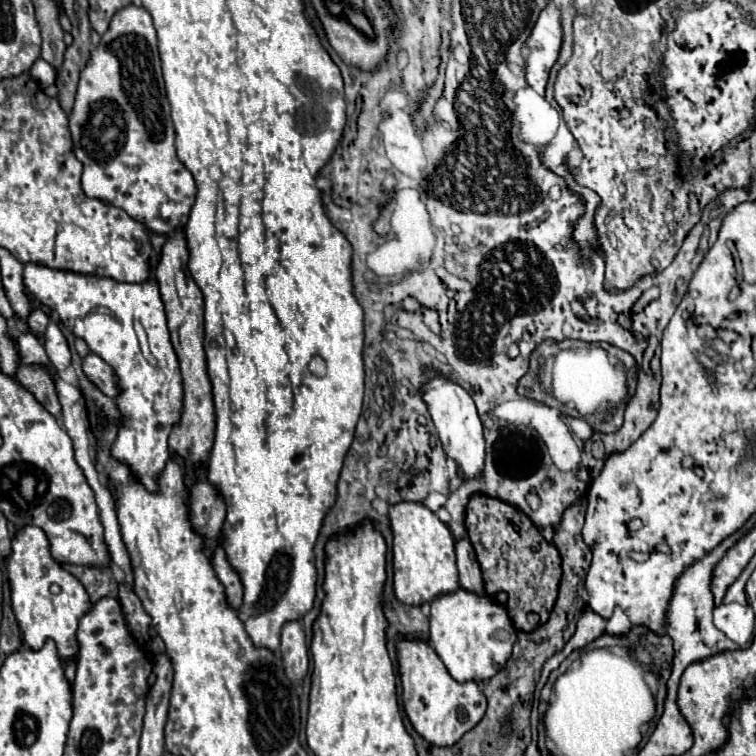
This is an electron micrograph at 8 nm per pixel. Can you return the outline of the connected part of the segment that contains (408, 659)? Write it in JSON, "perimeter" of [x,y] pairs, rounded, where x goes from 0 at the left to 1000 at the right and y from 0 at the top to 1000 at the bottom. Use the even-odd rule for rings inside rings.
{"perimeter":[[[530,843],[525,848],[525,877],[528,877],[528,896],[533,906],[533,935],[536,943],[549,962],[549,967],[567,980],[570,985],[594,988],[604,983],[612,970],[626,964],[644,938],[644,927],[639,914],[628,901],[604,903],[581,866],[573,861],[567,848],[552,851],[552,845]]]}

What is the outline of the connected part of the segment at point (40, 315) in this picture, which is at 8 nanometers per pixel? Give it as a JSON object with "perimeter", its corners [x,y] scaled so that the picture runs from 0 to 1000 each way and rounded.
{"perimeter":[[[41,398],[41,414],[36,419],[36,430],[41,433],[41,438],[46,438],[49,446],[57,446],[60,433],[62,433],[62,425],[65,425],[62,422],[62,414],[46,398]]]}

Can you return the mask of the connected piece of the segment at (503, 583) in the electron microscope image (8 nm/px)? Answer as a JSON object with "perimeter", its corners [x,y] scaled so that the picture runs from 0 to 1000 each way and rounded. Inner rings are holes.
{"perimeter":[[[628,652],[623,655],[615,679],[615,700],[639,755],[642,782],[647,787],[671,784],[671,808],[679,827],[689,835],[705,835],[726,819],[737,792],[742,769],[739,729],[710,702],[705,689],[676,665],[652,660],[642,652]]]}

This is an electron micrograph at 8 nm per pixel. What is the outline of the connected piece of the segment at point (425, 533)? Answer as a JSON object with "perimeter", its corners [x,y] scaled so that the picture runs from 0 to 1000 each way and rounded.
{"perimeter":[[[528,663],[515,668],[515,694],[520,702],[520,782],[530,798],[554,800],[573,795],[583,784],[607,776],[602,747],[602,713],[591,694],[557,665]]]}

